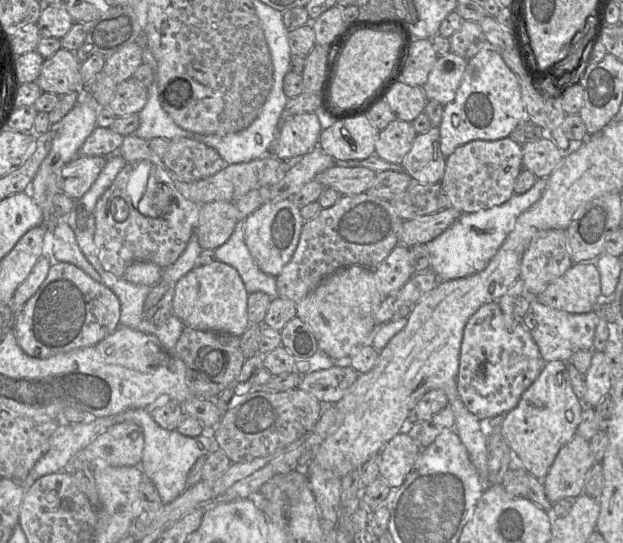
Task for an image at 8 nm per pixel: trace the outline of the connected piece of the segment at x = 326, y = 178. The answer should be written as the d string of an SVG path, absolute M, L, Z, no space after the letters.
M333 166L316 175L314 180L318 181L325 188L333 188L342 196L352 196L365 193L373 184L376 172L365 167L343 167Z

